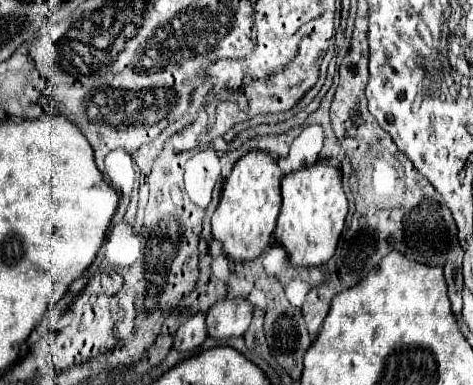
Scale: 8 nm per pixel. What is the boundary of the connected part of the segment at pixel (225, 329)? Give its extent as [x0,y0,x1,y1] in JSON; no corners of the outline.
[207,298,251,340]

